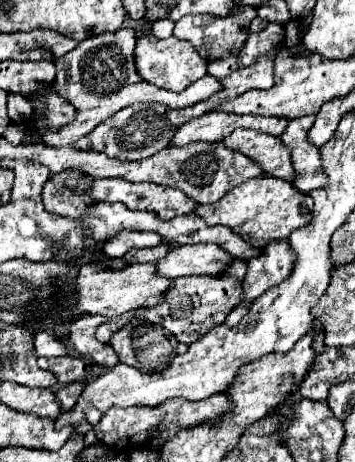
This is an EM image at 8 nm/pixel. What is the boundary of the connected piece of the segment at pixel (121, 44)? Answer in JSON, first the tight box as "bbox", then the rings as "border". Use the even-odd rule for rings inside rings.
{"bbox":[22,29,222,147],"border":[[[120,29],[116,33],[100,33],[90,37],[82,41],[78,49],[74,49],[74,53],[68,53],[66,57],[62,57],[62,61],[56,61],[58,75],[52,89],[76,109],[76,117],[60,129],[50,129],[40,115],[34,115],[28,123],[28,135],[24,135],[22,145],[36,145],[36,143],[44,143],[50,147],[72,145],[80,137],[90,133],[94,125],[102,123],[106,117],[112,117],[114,113],[132,105],[134,101],[158,101],[180,109],[182,105],[194,105],[198,101],[204,101],[210,95],[214,95],[218,89],[222,89],[218,79],[210,75],[198,79],[194,85],[190,85],[190,89],[184,89],[182,93],[164,91],[154,85],[148,85],[138,77],[134,69],[134,57],[132,57],[134,47],[136,47],[136,33],[132,29]]]}

